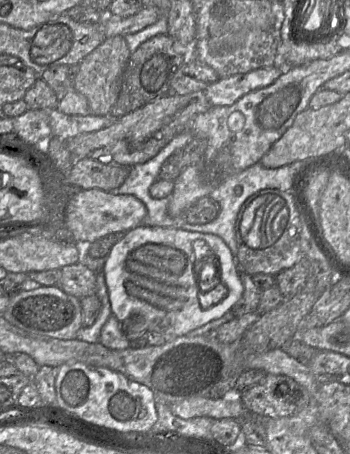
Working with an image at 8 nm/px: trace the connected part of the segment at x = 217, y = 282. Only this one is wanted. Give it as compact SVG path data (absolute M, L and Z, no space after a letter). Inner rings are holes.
M140 225L129 230L110 250L102 273L111 315L120 322L132 318L133 331L156 332L169 341L222 317L243 294L239 266L226 243L217 235L181 228ZM200 270L202 281L208 282L205 292L198 286Z

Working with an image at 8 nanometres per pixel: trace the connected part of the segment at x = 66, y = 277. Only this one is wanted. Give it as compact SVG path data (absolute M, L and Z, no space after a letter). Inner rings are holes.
M81 263L61 268L60 289L79 300L97 297L97 278L93 271Z

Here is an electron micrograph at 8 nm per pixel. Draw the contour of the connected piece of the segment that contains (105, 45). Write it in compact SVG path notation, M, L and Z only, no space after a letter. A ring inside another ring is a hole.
M113 36L106 38L78 64L78 72L74 77L74 89L85 96L91 114L110 116L111 109L118 99L123 73L130 55L125 38Z

